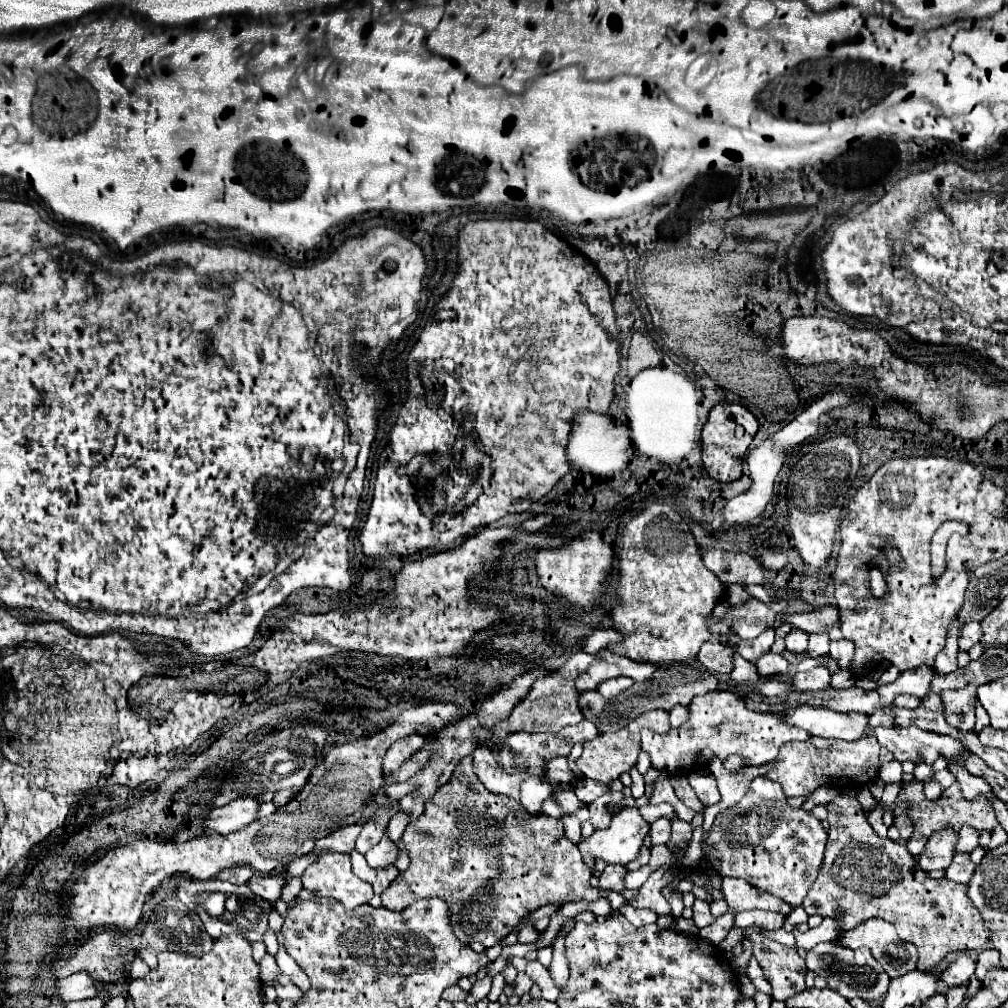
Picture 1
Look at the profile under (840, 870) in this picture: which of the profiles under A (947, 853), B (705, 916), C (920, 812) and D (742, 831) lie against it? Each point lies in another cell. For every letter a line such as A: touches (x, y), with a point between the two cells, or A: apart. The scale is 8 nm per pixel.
A: touches (918, 865)
B: apart
C: touches (909, 851)
D: touches (818, 870)

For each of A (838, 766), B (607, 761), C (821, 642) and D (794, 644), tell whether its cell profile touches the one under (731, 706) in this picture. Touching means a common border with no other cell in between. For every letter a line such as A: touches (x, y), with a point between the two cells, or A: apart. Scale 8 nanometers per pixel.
A: touches (784, 744)
B: touches (653, 730)
C: apart
D: apart

